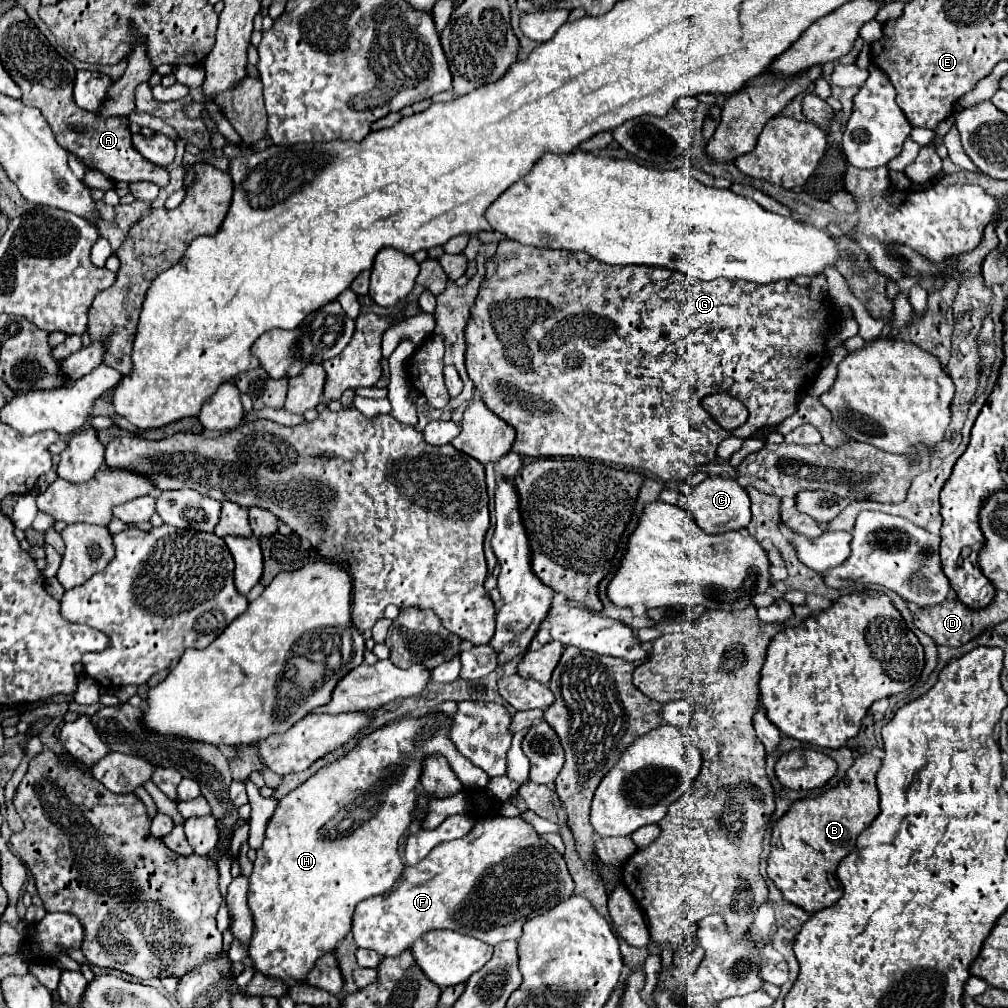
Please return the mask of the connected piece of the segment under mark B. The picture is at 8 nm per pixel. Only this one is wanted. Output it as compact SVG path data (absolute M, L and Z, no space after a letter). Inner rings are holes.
M863 754L847 770L845 778L825 794L817 798L803 798L791 806L791 810L777 820L771 836L771 854L767 860L767 874L775 880L783 898L809 914L833 906L843 888L839 888L835 868L855 848L857 836L879 814L879 792L875 786L881 758L875 754Z

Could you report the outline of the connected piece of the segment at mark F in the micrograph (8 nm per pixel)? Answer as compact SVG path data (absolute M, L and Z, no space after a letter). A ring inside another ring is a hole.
M501 816L479 818L467 836L463 836L459 840L441 842L427 854L427 858L419 866L407 866L403 878L399 878L399 882L393 886L393 890L389 894L381 894L381 896L367 898L367 900L359 902L359 906L355 908L355 914L353 914L353 936L355 936L355 942L359 948L375 950L381 956L399 956L403 950L407 950L411 946L411 942L415 942L415 938L419 938L419 934L425 934L427 930L443 930L443 928L475 936L479 940L495 946L503 940L517 940L521 934L523 922L527 922L527 918L533 918L537 914L543 914L547 908L557 906L559 902L563 902L565 898L569 898L573 894L573 888L575 888L575 884L573 884L573 878L569 876L569 870L563 862L563 856L547 840L541 840L541 836L535 832L535 828L529 822L525 822L521 816L515 816L515 818L501 818Z

